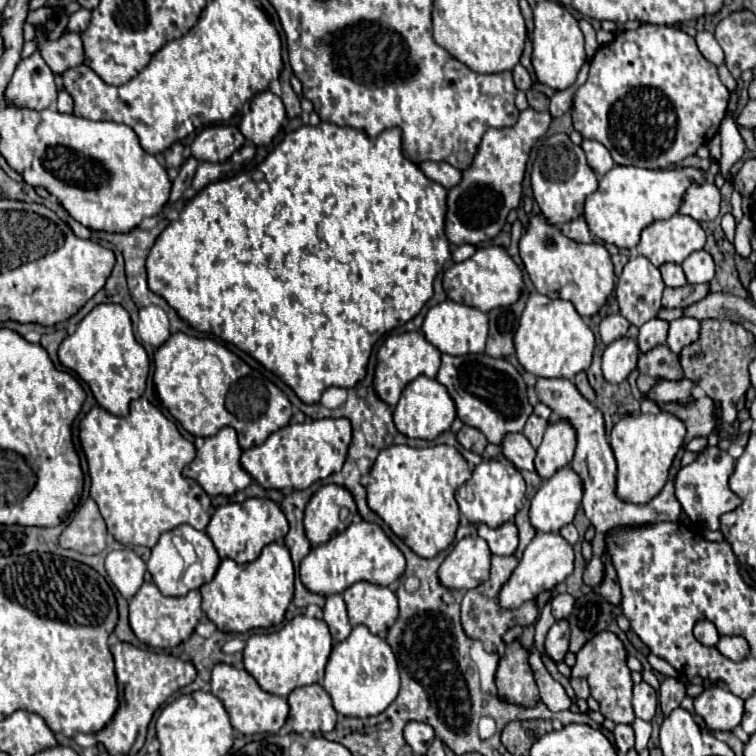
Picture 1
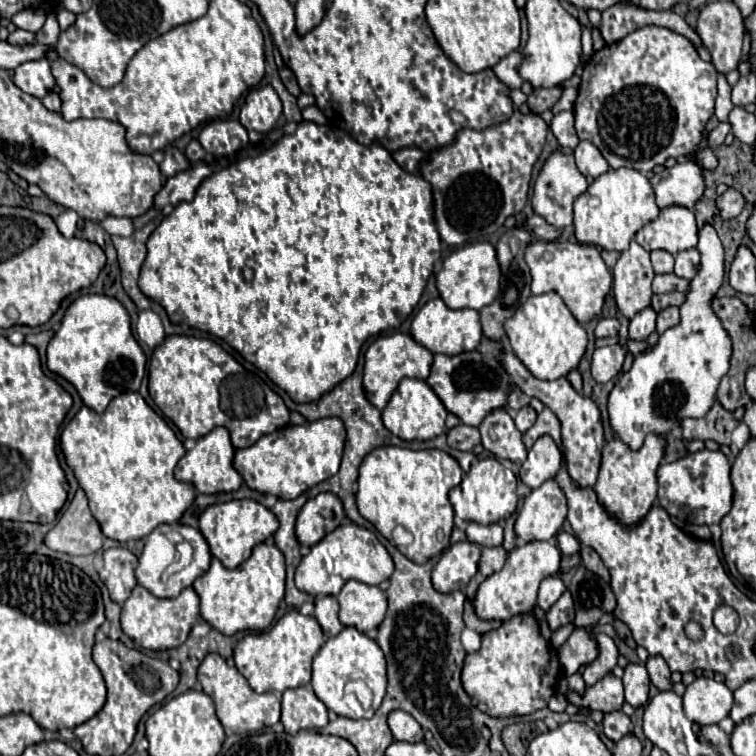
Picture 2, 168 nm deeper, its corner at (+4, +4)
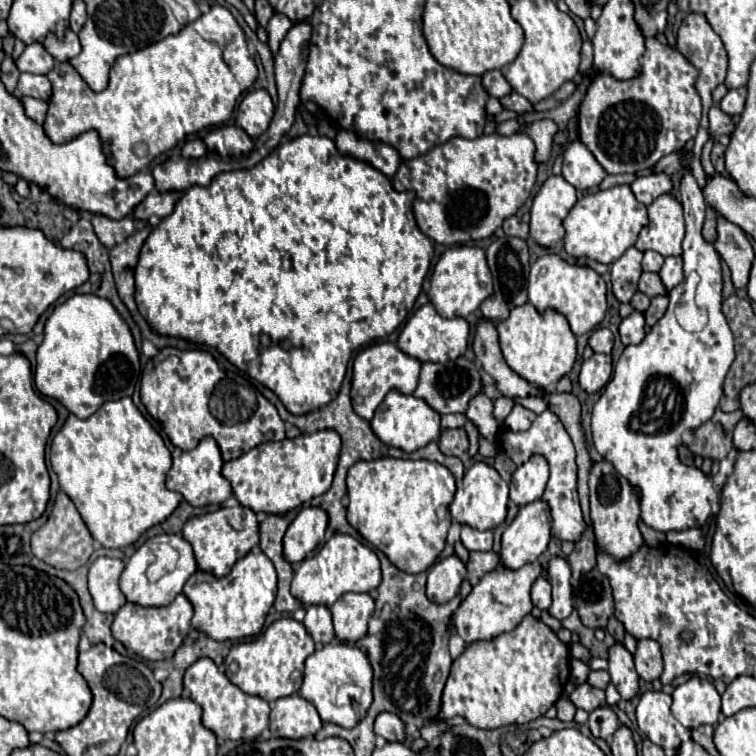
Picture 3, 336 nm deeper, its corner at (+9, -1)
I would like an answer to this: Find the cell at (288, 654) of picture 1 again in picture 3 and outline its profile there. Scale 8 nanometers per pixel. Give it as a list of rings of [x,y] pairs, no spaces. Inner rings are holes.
[[[279,618],[257,638],[239,642],[229,650],[225,656],[225,674],[243,692],[275,702],[277,698],[299,692],[303,682],[303,662],[313,652],[315,644],[305,626],[293,618]]]

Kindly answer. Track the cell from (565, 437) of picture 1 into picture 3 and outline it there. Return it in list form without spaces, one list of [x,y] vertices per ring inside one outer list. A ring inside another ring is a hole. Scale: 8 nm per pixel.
[[[531,456],[529,462],[519,466],[509,484],[509,498],[517,506],[531,504],[541,498],[549,478],[549,464],[543,456]]]

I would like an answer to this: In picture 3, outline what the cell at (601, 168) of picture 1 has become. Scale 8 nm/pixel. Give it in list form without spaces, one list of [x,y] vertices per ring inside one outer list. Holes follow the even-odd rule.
[[[581,140],[571,142],[563,152],[563,178],[577,190],[595,188],[603,182],[605,176],[607,172]]]

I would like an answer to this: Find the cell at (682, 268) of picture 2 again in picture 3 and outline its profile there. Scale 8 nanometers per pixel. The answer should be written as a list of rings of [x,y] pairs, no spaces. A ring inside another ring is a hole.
[[[667,256],[663,268],[659,270],[659,278],[665,286],[665,290],[675,288],[677,284],[683,282],[683,262],[679,256]]]

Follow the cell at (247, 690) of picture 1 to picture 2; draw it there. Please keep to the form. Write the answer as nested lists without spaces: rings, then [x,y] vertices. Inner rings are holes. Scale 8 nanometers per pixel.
[[[218,653],[206,655],[198,667],[198,681],[202,685],[202,691],[214,699],[220,723],[232,733],[260,731],[262,727],[272,727],[280,721],[280,699],[274,693],[256,693],[238,673],[238,669],[230,667]]]

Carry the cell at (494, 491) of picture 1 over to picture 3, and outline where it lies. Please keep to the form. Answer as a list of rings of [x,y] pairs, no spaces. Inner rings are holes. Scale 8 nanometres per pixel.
[[[475,462],[467,472],[465,478],[458,483],[455,496],[449,506],[453,520],[459,524],[473,526],[475,530],[491,530],[504,522],[508,511],[509,484],[499,476],[499,472],[485,464]]]

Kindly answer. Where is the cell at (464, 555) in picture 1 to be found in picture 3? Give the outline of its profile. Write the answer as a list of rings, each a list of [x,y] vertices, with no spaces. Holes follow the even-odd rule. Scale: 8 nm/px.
[[[455,554],[435,562],[427,574],[427,598],[437,604],[449,602],[459,594],[459,586],[465,576],[467,570]]]

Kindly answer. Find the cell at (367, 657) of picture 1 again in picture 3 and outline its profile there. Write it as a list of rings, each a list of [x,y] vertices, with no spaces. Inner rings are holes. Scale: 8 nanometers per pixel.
[[[331,642],[305,660],[301,696],[317,708],[323,722],[331,722],[331,724],[337,724],[343,728],[351,728],[365,716],[365,712],[369,710],[369,706],[373,702],[371,680],[373,680],[373,670],[371,670],[369,658],[357,646],[347,646],[345,642]],[[343,684],[357,684],[363,688],[363,696],[359,700],[359,712],[345,712],[345,708],[337,708],[335,696]],[[345,720],[349,720],[349,724],[345,724]]]

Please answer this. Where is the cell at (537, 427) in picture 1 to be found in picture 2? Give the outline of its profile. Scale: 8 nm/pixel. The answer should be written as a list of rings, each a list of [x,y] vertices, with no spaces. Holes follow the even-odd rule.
[[[522,407],[516,415],[514,415],[514,421],[516,421],[516,427],[524,433],[526,429],[530,429],[536,421],[536,411],[532,407]]]

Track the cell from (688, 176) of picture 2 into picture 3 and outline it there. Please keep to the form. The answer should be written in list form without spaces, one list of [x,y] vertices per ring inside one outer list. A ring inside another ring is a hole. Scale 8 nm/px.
[[[649,174],[649,176],[639,176],[635,178],[631,184],[631,190],[635,194],[635,198],[649,206],[659,194],[667,194],[671,192],[671,178],[667,174]]]

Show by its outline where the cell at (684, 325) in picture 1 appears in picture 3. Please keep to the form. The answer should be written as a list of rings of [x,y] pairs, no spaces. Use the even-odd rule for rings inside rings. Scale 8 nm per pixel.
[[[655,296],[651,298],[651,306],[645,310],[645,320],[647,320],[647,326],[653,326],[667,310],[667,302],[669,298],[667,296]]]

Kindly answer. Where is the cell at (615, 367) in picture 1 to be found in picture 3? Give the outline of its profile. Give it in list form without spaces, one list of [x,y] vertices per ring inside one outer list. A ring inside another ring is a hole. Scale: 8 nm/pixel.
[[[593,354],[589,360],[583,362],[581,374],[579,374],[579,386],[593,394],[599,392],[611,378],[613,366],[611,366],[611,356],[607,354]]]

